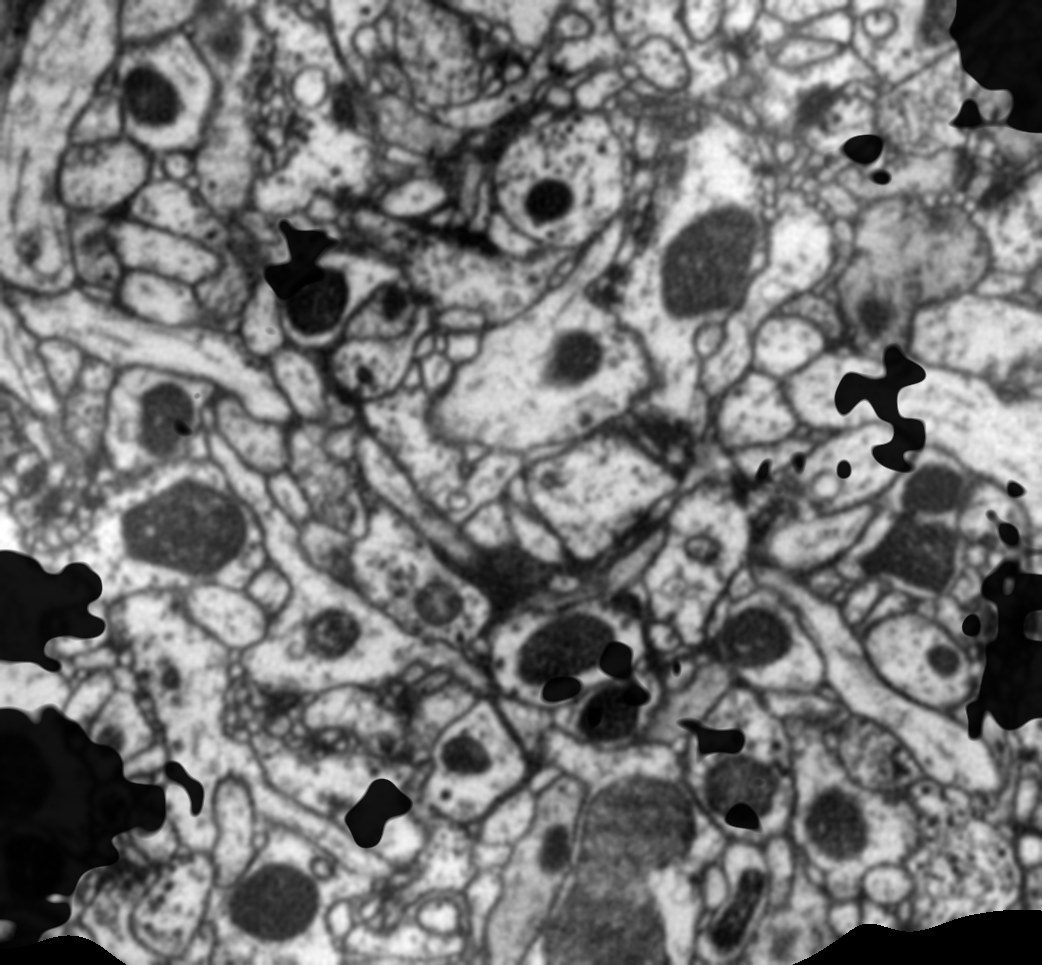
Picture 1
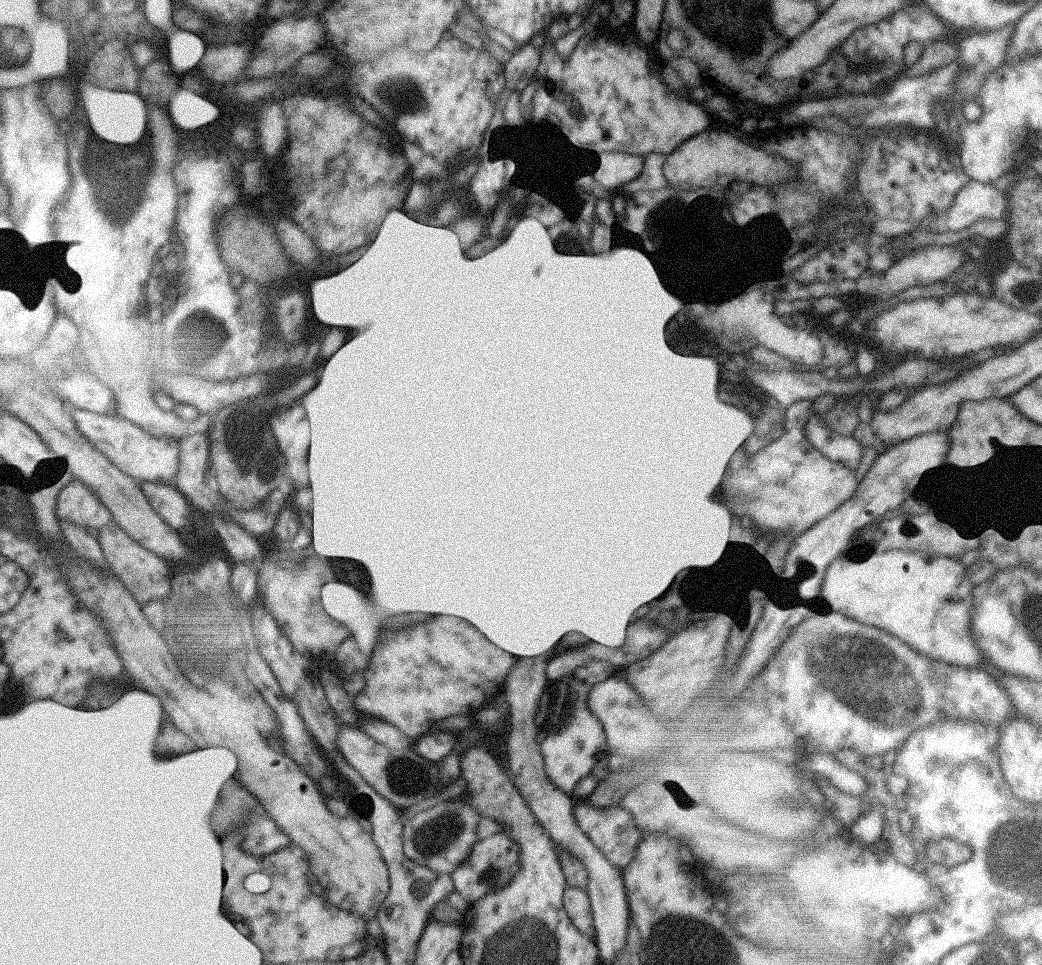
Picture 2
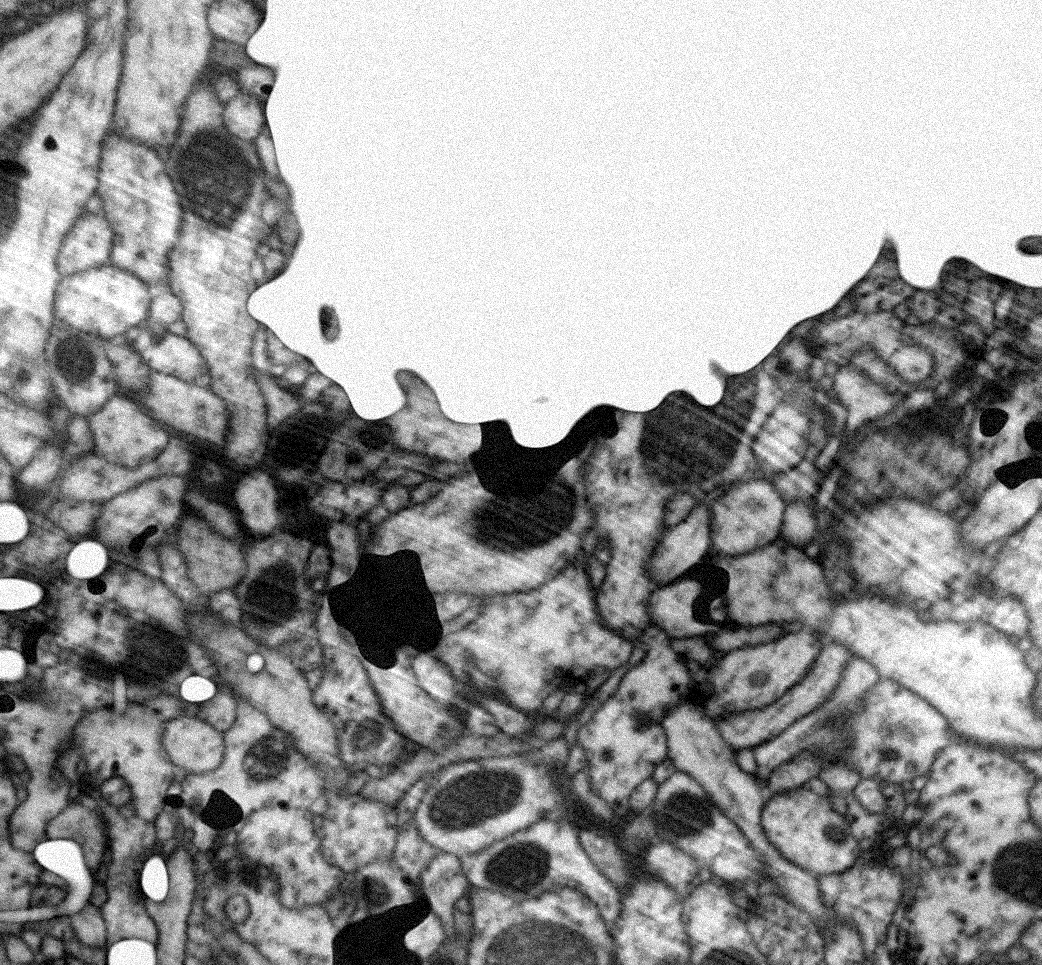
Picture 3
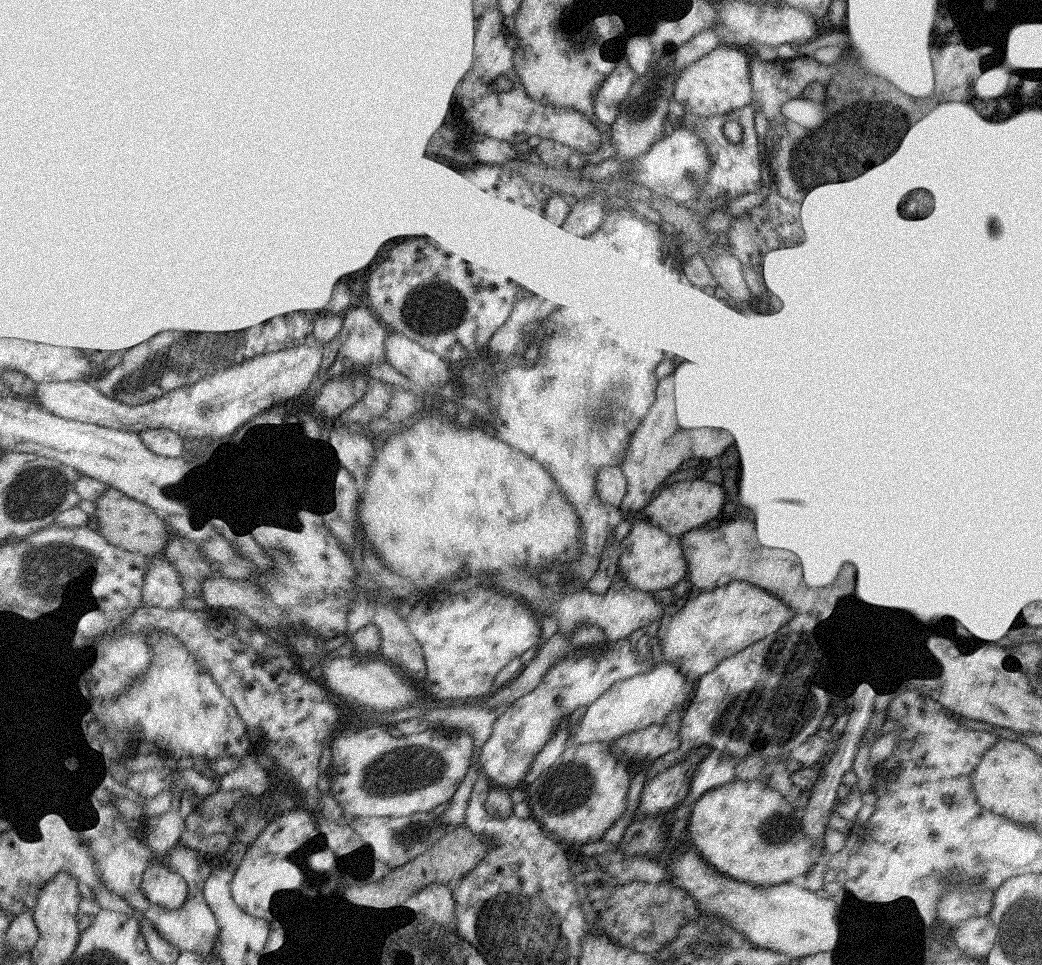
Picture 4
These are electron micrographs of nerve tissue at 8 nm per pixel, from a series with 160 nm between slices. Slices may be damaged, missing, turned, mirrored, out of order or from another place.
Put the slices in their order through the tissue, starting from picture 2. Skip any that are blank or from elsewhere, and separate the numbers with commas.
2, 3, 1, 4

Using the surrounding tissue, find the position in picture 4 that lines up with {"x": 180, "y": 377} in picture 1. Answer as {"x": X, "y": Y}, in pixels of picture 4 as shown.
{"x": 66, "y": 458}

